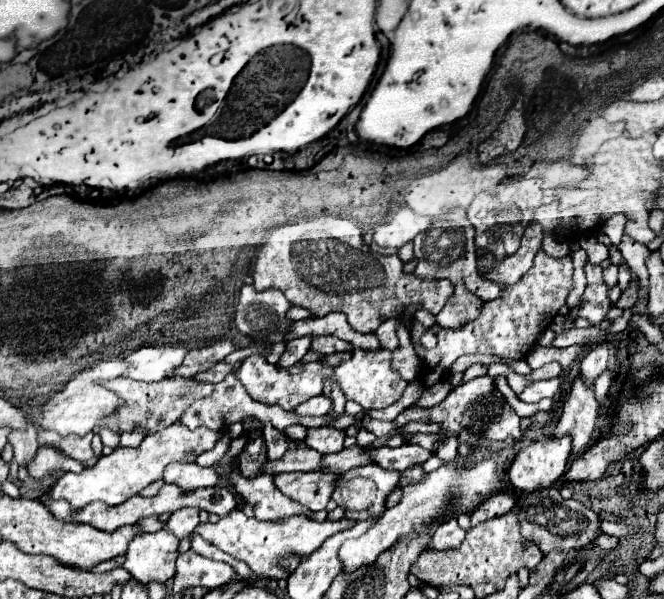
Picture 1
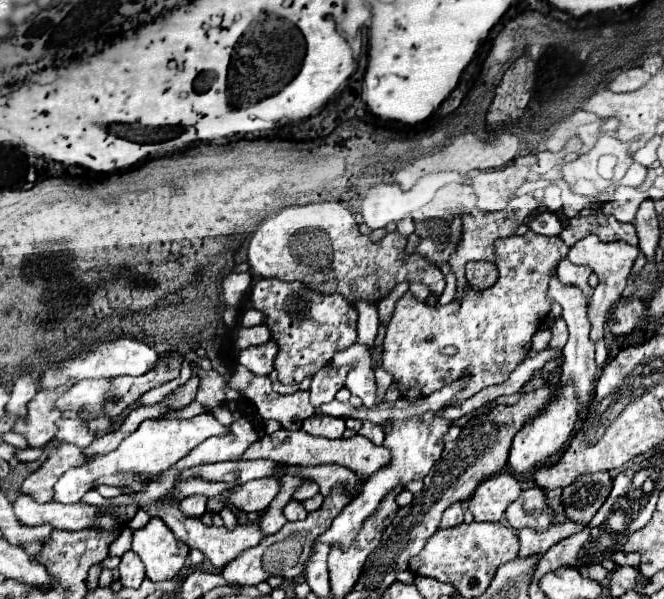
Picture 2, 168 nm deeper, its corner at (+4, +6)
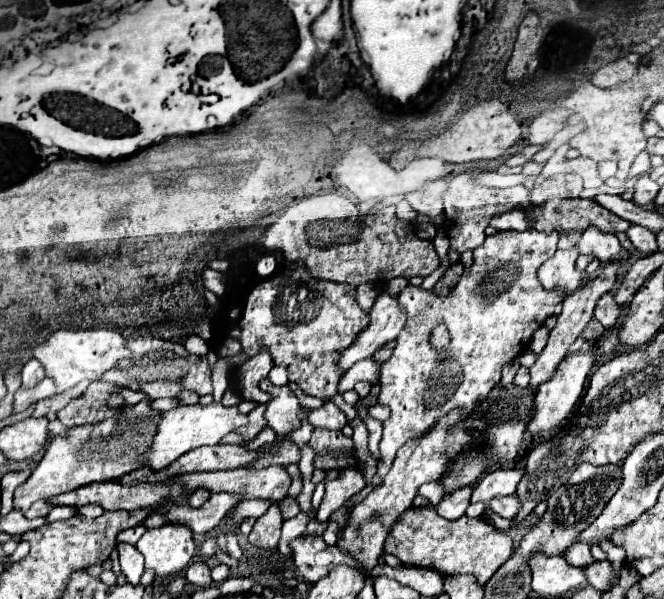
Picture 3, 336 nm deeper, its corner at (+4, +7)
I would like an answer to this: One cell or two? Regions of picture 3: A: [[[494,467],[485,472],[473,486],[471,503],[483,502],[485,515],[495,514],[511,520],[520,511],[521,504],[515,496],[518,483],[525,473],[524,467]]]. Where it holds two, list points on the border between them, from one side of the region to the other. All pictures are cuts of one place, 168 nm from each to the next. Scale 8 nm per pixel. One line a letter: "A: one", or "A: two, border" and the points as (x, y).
A: two, border (514, 495), (495, 496), (488, 504), (488, 508), (493, 513)

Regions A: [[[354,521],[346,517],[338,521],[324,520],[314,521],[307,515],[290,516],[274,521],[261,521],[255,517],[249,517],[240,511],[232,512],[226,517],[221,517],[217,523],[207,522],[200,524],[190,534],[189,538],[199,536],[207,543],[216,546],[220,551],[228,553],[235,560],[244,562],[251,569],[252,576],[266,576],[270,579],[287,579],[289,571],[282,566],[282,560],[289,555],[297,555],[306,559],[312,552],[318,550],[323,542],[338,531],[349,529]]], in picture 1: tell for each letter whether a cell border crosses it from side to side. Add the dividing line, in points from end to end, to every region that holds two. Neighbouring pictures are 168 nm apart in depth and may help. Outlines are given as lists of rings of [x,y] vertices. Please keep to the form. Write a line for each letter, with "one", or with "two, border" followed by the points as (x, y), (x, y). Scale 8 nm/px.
A: one

